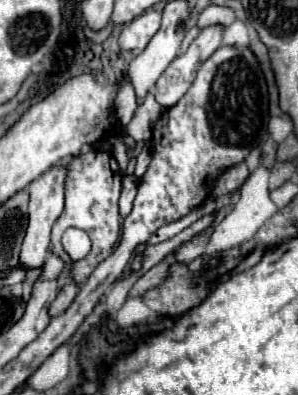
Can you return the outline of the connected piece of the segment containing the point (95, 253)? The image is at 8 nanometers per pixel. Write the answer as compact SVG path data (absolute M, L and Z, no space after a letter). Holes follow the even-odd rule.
M91 150L87 154L75 156L67 166L71 168L71 176L67 176L65 210L59 216L59 220L55 222L55 226L53 226L53 232L51 232L51 252L55 256L59 256L67 264L67 268L71 272L71 280L77 286L81 286L89 278L89 274L95 270L95 260L97 260L97 264L103 262L113 252L115 244L121 238L121 222L119 222L121 214L119 214L117 202L119 202L119 194L121 194L123 172L121 172L117 160L113 158L113 154L99 152L99 150ZM71 226L85 230L89 234L91 242L93 242L93 248L87 254L87 258L83 258L79 262L73 262L63 252L63 246L61 246L61 236Z

